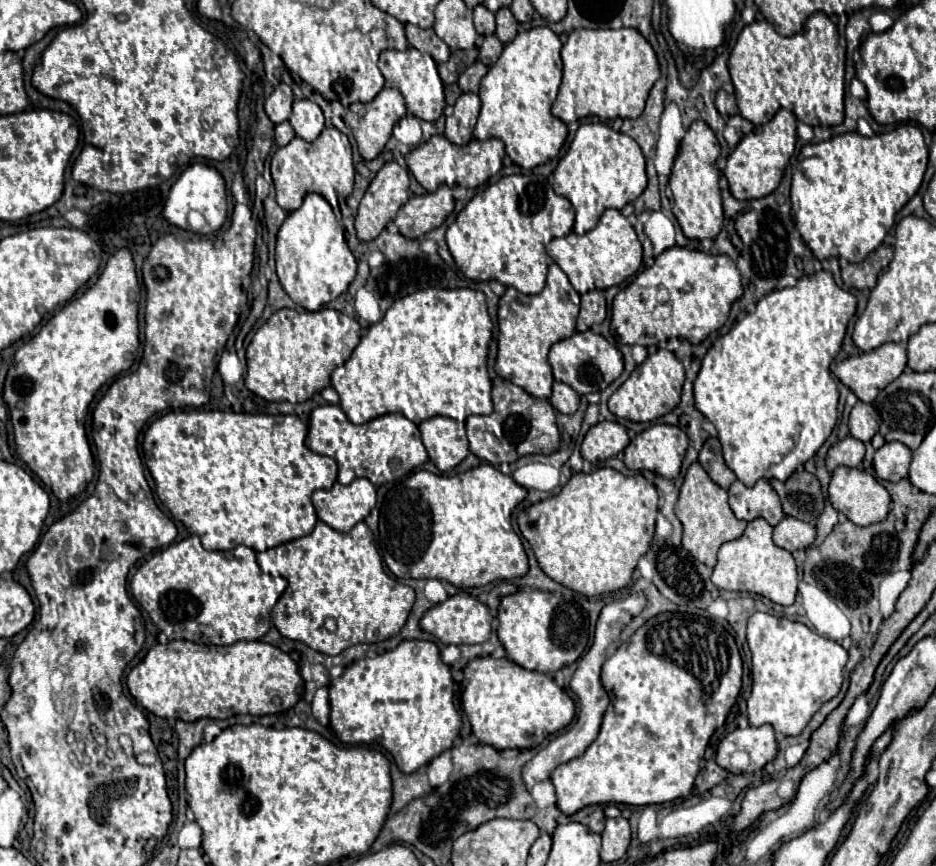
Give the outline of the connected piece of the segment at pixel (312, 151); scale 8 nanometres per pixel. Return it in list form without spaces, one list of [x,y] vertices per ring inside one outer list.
[[[325,128],[315,142],[305,142],[295,136],[287,146],[279,148],[273,154],[270,168],[277,192],[277,204],[285,212],[297,210],[305,194],[317,192],[329,202],[337,219],[342,219],[339,204],[352,193],[355,177],[351,144],[343,132],[339,132],[337,128]]]

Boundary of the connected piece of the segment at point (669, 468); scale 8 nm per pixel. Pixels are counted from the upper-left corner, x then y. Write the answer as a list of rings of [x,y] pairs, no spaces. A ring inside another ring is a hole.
[[[653,424],[629,442],[623,462],[629,470],[649,470],[665,478],[675,478],[687,450],[687,434],[679,426]]]

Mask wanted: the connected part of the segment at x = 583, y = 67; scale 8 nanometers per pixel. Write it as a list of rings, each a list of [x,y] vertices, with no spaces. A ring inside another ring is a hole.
[[[575,28],[561,48],[563,82],[553,102],[553,114],[565,124],[585,116],[637,118],[645,108],[647,94],[661,76],[657,54],[635,28],[587,30]]]

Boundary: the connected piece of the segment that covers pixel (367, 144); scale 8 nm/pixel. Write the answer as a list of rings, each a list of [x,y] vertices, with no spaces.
[[[383,88],[375,100],[351,104],[343,122],[353,132],[359,152],[365,160],[373,160],[387,144],[393,124],[405,116],[405,100],[401,92]]]

